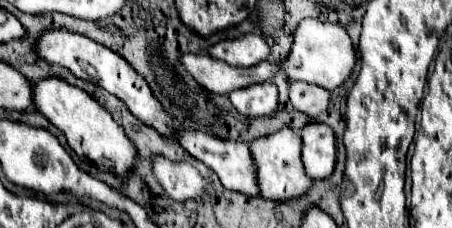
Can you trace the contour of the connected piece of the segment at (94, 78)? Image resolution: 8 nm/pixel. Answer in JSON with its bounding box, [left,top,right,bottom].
[34,28,174,138]

